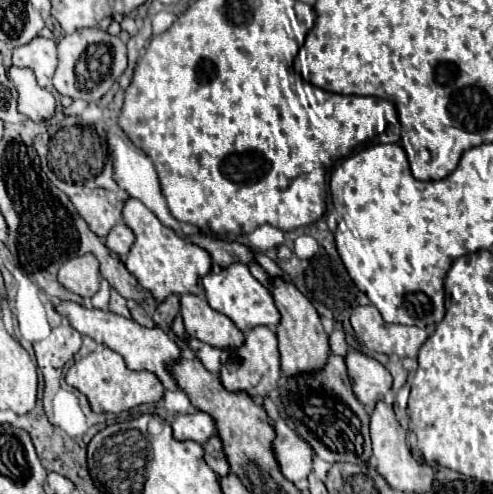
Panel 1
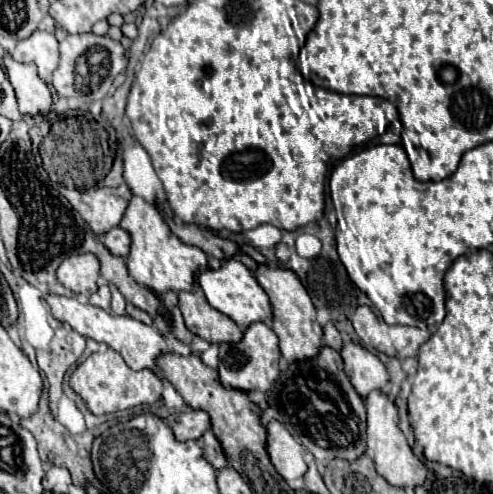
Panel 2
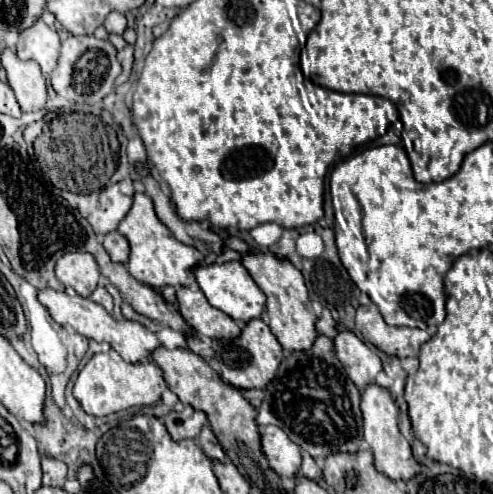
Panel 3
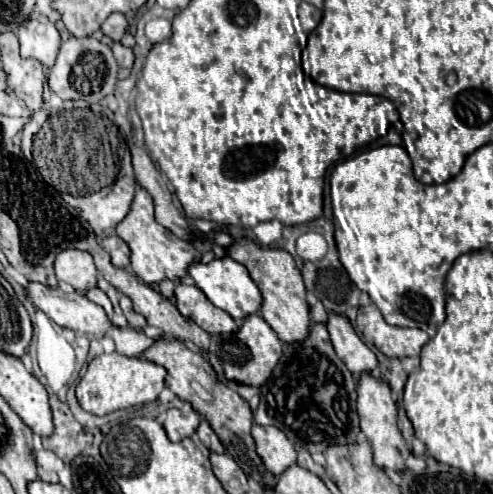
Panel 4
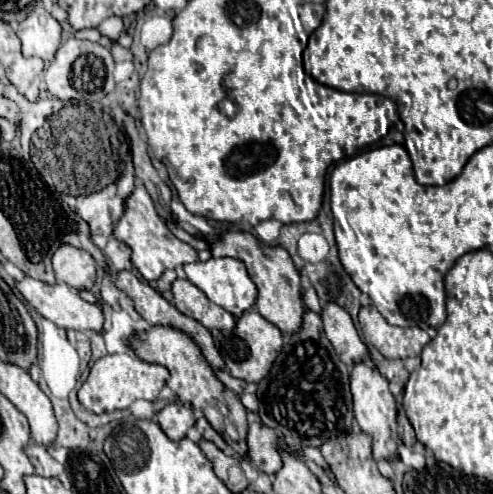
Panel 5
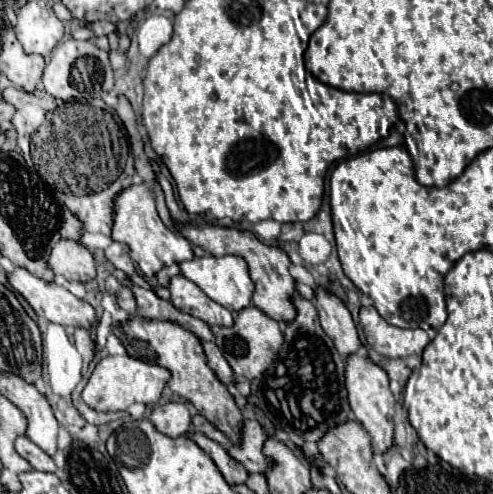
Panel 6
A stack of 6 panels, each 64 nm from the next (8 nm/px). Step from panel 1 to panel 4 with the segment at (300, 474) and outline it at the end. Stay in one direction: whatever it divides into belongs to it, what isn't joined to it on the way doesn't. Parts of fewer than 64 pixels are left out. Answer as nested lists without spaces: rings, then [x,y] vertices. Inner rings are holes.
[[[254,424],[252,436],[256,440],[258,456],[274,476],[280,476],[286,468],[296,464],[296,456],[298,456],[296,448],[278,428],[272,428],[272,426],[264,428]]]

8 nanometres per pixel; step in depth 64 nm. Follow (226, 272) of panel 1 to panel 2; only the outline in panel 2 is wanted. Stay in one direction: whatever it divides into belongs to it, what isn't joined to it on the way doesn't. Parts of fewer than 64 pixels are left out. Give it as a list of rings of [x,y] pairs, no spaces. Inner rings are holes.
[[[228,260],[224,262],[224,266],[220,270],[206,270],[200,278],[198,278],[206,300],[212,308],[216,308],[218,312],[226,314],[228,318],[232,318],[242,330],[248,328],[254,322],[272,322],[274,314],[272,314],[272,306],[270,306],[270,298],[264,292],[264,288],[258,284],[258,280],[254,278],[254,274],[238,260]]]

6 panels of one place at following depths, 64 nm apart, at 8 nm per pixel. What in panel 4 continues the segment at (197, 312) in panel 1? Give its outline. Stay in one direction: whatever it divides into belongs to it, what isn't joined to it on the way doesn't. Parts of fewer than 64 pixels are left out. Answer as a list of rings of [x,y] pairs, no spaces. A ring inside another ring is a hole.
[[[176,284],[176,306],[182,316],[194,320],[204,332],[212,334],[230,334],[236,332],[238,324],[224,310],[216,308],[198,286]]]

